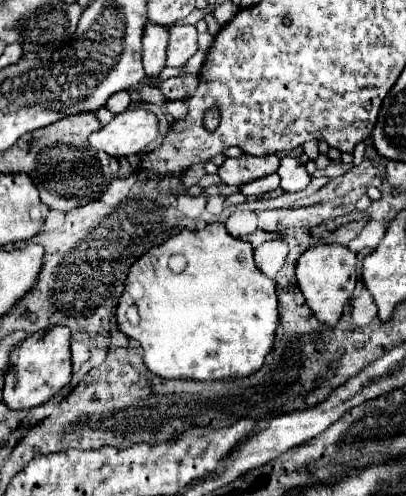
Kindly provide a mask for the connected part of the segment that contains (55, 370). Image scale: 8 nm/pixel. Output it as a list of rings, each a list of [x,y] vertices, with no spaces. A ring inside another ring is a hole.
[[[53,326],[43,332],[31,334],[11,350],[3,386],[3,402],[11,410],[31,410],[59,394],[61,388],[71,382],[71,376],[73,368],[69,350],[69,328]]]

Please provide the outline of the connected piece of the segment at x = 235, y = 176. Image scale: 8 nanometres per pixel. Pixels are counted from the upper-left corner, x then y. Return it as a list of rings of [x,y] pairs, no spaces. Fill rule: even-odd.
[[[243,154],[239,158],[225,158],[225,162],[219,168],[219,176],[229,186],[243,186],[257,178],[277,172],[277,168],[279,168],[279,156],[275,154],[267,156]]]

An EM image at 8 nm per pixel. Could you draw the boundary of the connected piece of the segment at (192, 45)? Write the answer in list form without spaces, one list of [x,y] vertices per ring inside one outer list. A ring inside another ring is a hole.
[[[171,26],[167,46],[167,66],[179,68],[197,52],[197,30],[195,26]]]

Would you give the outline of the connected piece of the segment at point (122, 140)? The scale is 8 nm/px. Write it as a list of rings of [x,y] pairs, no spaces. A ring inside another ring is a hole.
[[[129,108],[117,114],[107,126],[89,136],[89,144],[109,156],[125,158],[141,154],[159,136],[159,120],[143,108]]]

